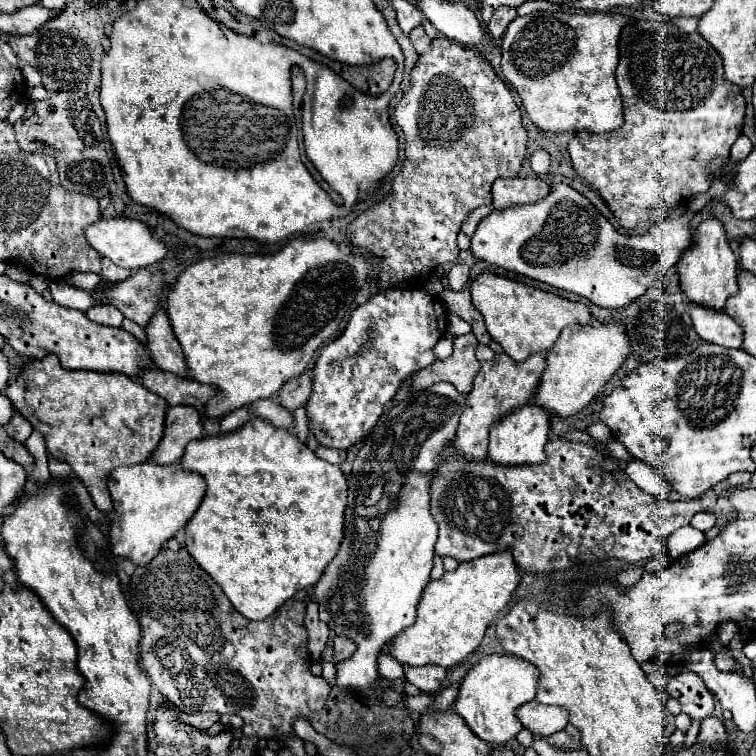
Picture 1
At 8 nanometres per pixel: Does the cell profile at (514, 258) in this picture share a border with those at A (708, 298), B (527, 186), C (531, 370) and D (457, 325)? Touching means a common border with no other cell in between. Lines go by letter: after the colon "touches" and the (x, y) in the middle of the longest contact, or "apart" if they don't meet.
A: touches (684, 248)
B: touches (526, 203)
C: apart
D: apart

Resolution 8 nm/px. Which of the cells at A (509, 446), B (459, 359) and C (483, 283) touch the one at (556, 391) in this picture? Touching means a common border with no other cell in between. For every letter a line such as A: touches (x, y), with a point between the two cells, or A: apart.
A: touches (540, 406)
B: apart
C: touches (565, 327)

